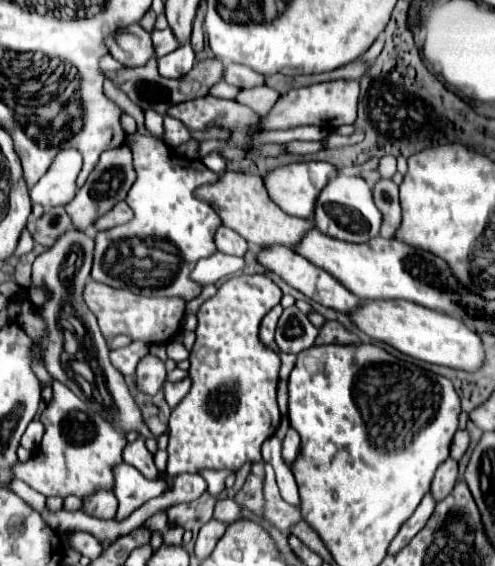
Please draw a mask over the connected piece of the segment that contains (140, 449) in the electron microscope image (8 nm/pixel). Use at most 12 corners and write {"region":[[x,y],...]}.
{"region":[[145,439],[123,449],[123,461],[139,469],[147,479],[157,479],[159,471]]}

